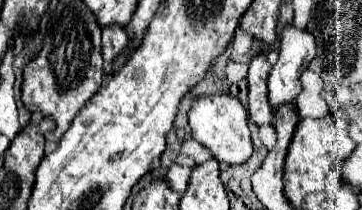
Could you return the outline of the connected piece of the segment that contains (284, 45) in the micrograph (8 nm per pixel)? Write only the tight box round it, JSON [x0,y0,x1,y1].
[268,26,316,114]

